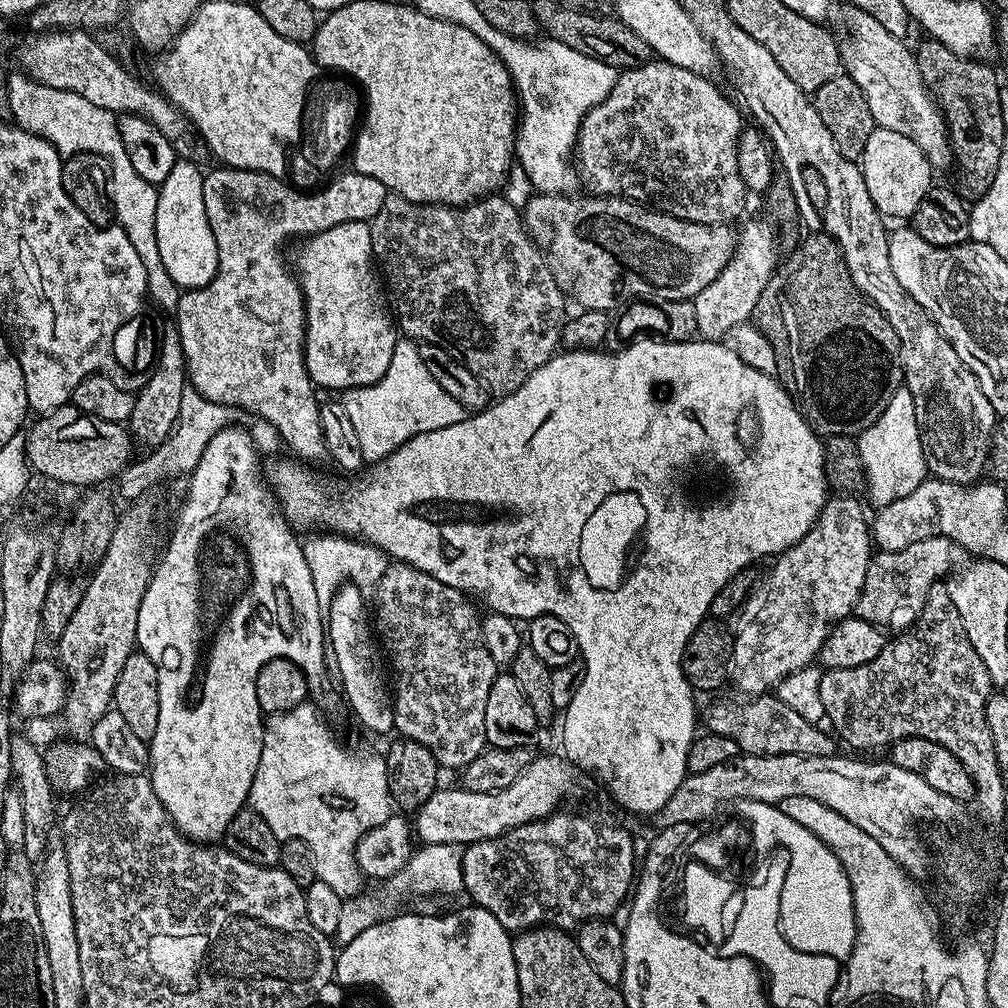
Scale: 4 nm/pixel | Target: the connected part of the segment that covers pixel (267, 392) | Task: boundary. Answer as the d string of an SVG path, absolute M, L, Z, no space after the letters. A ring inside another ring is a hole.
M216 166L216 169L205 175L203 185L203 197L206 204L206 217L209 219L210 229L214 232L214 238L217 240L218 250L218 268L214 274L213 280L201 288L193 288L184 290L180 293L180 301L174 313L174 323L180 341L182 342L182 350L184 351L184 361L188 367L188 383L192 385L194 390L204 398L218 404L227 404L233 409L241 408L244 412L253 412L256 416L268 420L268 424L284 439L284 444L289 448L293 457L299 458L304 462L316 462L312 460L324 460L327 457L326 442L322 434L322 418L320 417L321 401L316 400L318 389L312 383L310 374L306 370L306 362L304 361L304 334L308 327L308 313L304 303L304 291L300 288L299 279L294 275L293 269L284 261L284 252L280 247L287 240L292 240L295 236L299 238L307 238L316 236L319 232L330 230L334 226L338 226L347 220L367 220L371 221L374 214L378 214L378 210L382 210L382 202L390 195L388 189L382 186L382 182L378 182L378 178L370 178L366 174L355 170L347 170L341 174L337 180L332 180L325 186L321 192L299 192L296 188L291 188L287 184L287 179L271 176L265 172L247 172L245 168L229 168L227 166Z

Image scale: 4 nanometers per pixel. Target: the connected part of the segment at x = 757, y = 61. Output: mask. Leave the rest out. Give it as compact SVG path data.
M732 20L728 23L728 61L723 67L736 75L740 92L744 95L753 118L757 120L753 121L766 133L779 167L792 187L799 219L804 219L809 224L809 229L822 229L827 236L836 239L836 247L846 258L850 278L854 278L860 293L876 304L890 326L894 326L902 345L903 383L914 398L914 414L918 418L922 454L928 463L929 473L935 479L949 480L951 484L975 485L983 477L980 476L983 472L985 475L986 463L990 458L992 431L998 423L996 411L994 406L990 406L990 398L982 394L978 378L974 378L971 370L960 361L951 342L940 333L940 327L929 318L922 305L914 302L910 293L902 290L902 282L894 278L888 249L889 233L884 232L885 221L866 190L861 165L855 160L846 159L842 150L838 150L834 138L830 138L830 130L826 130L826 122L822 122L818 114L813 97L794 86L786 70L782 70L778 62L774 62L770 50L766 50L760 42L754 42L754 38L750 38L750 34L746 34L746 30L742 30L742 26Z

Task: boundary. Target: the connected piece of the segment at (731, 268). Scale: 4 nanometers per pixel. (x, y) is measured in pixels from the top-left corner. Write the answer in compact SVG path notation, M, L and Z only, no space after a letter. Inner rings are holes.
M752 220L744 229L739 229L736 253L730 262L692 300L696 315L696 330L703 339L723 341L726 330L739 324L747 324L759 309L762 290L771 282L776 264L776 232L764 220Z

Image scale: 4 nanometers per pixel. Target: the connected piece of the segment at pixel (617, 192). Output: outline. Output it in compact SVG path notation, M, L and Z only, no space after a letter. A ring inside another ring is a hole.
M653 58L648 63L637 68L623 69L617 75L614 86L598 106L594 106L585 114L576 135L576 147L574 149L574 164L578 169L581 181L588 183L587 191L597 196L619 196L633 202L643 202L653 209L667 212L670 216L677 216L679 220L699 220L713 224L731 225L746 212L744 199L748 194L742 182L742 174L738 172L738 138L742 131L740 124L740 112L726 100L722 93L712 85L713 81L706 76L699 76L682 66L674 66L669 60Z

